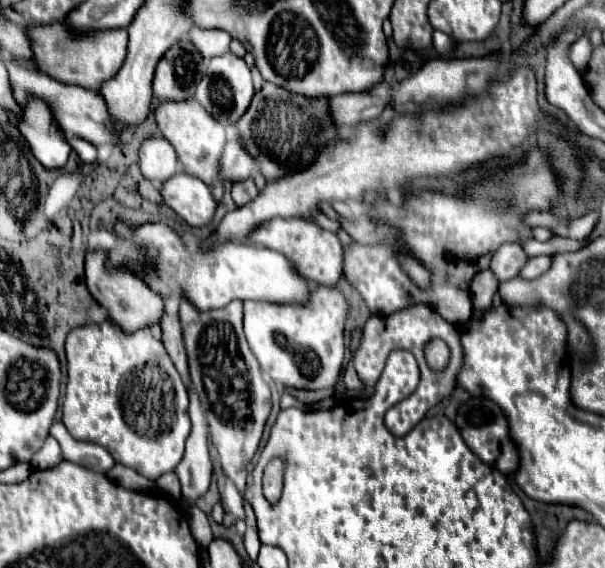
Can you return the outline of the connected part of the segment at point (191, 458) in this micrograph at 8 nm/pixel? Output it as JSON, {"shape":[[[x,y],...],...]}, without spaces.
{"shape":[[[191,385],[189,391],[189,415],[191,415],[191,435],[185,445],[185,455],[181,463],[175,467],[175,473],[181,481],[181,493],[185,499],[197,499],[209,489],[211,483],[211,459],[207,449],[207,423],[199,405],[199,399],[195,397],[195,387]]]}

